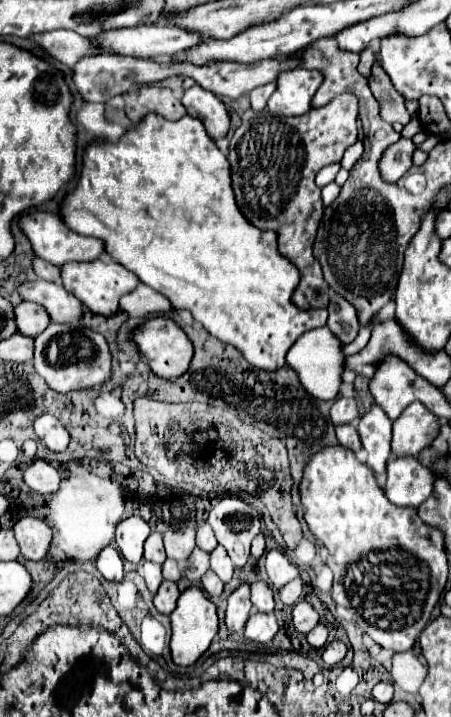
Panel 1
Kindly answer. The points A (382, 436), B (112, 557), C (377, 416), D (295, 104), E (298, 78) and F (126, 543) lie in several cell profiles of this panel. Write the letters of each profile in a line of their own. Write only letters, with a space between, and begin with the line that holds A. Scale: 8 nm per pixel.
A C
B
D E
F

